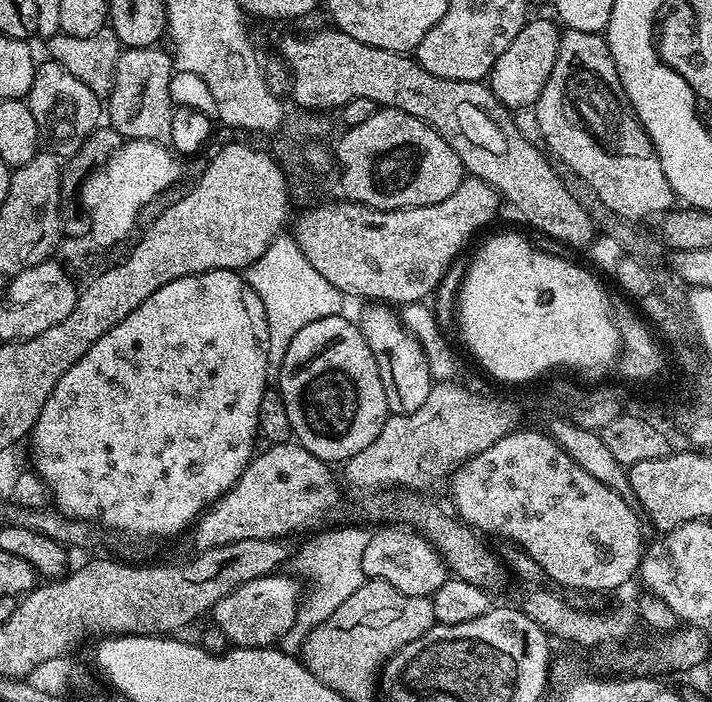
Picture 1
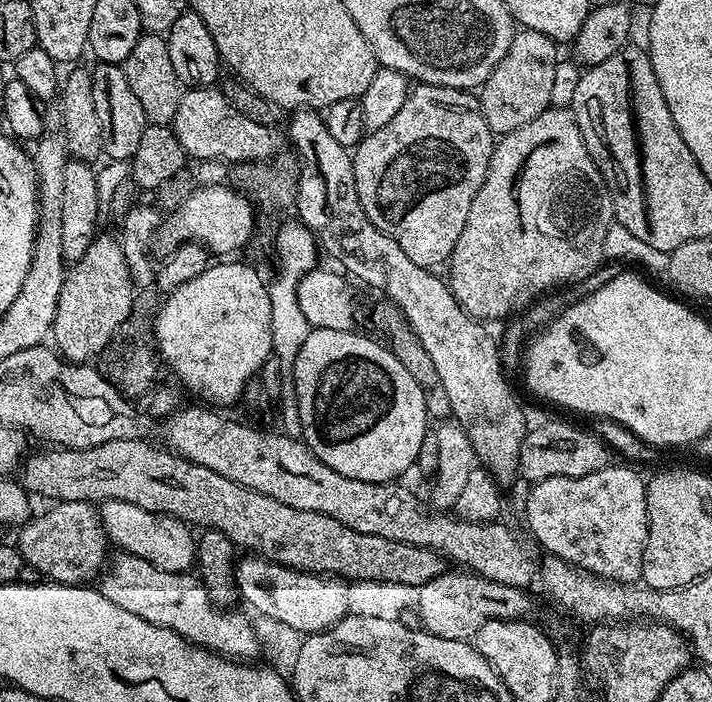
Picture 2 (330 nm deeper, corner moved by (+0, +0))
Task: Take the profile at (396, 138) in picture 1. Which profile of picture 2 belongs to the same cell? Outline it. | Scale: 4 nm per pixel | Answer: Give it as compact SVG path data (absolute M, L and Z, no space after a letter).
M420 84L417 89L409 95L398 114L382 126L382 130L367 133L356 145L352 169L358 202L362 202L366 218L370 218L382 234L394 238L394 242L398 242L410 257L410 262L435 269L436 264L443 260L445 263L451 257L458 234L462 234L462 226L466 226L470 206L488 173L494 134L480 113L475 95L458 88L435 88L433 84Z

